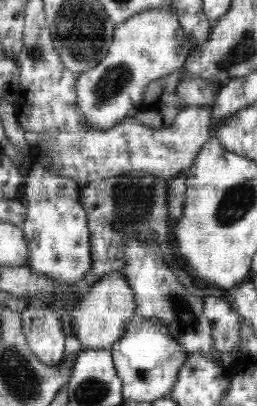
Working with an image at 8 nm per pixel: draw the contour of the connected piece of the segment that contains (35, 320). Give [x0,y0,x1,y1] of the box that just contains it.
[21,305,66,366]

